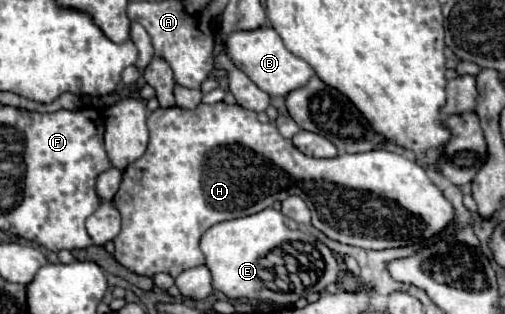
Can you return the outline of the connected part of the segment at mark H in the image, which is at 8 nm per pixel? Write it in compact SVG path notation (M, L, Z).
M224 101L222 103L214 103L214 105L204 105L200 103L194 111L190 109L180 109L180 107L170 107L170 109L156 109L150 113L148 117L148 129L150 129L150 143L148 143L148 149L146 153L134 163L130 165L126 171L124 171L124 179L122 179L122 185L114 197L114 203L118 205L120 213L122 213L122 231L120 235L114 239L114 245L116 245L116 251L114 251L114 257L118 263L122 263L126 269L138 273L138 275L146 275L146 277L154 277L156 273L168 273L172 277L178 277L178 273L190 269L190 267L198 267L198 265L204 265L204 255L200 251L200 237L204 231L208 231L212 225L220 223L220 221L228 221L228 219L234 219L234 217L244 217L244 215L250 215L250 213L258 213L266 207L272 207L274 201L284 201L286 197L290 195L300 195L308 209L312 211L312 225L316 229L320 229L324 235L328 235L330 239L334 241L340 241L340 243L346 243L346 245L354 245L354 247L362 247L362 249L390 249L390 247L406 247L406 245L414 245L422 239L432 239L436 237L440 231L444 231L448 225L454 223L456 219L456 213L454 213L454 207L450 205L450 201L442 195L442 191L434 185L430 173L414 159L408 159L404 155L396 155L392 151L386 151L386 149L374 149L374 151L368 151L368 153L356 153L356 155L338 155L338 157L332 157L332 159L316 159L316 157L308 157L304 153L300 153L292 141L284 139L276 125L268 123L260 123L256 113L250 111L250 109L244 109L240 105L226 105Z

